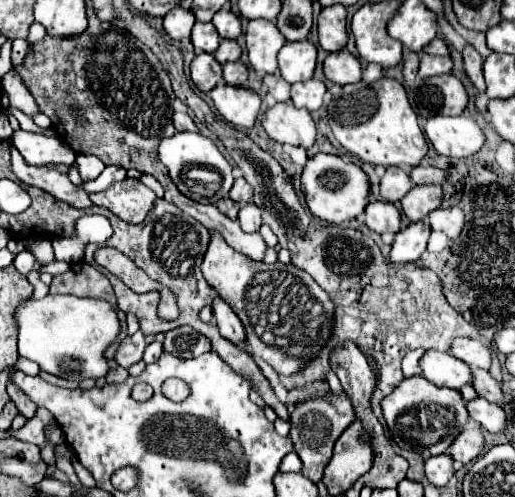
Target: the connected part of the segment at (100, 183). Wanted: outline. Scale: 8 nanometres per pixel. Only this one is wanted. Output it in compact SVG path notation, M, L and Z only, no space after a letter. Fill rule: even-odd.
M106 166L104 172L92 180L92 182L84 182L82 188L86 192L98 192L98 190L106 190L112 182L118 182L118 180L124 180L126 178L126 170L120 168L120 166Z

